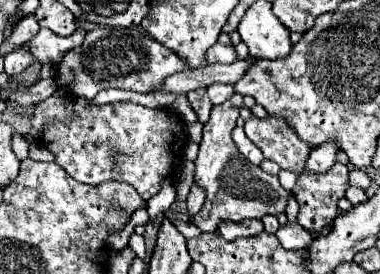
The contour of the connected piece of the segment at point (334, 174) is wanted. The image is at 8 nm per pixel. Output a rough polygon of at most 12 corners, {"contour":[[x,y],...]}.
{"contour":[[336,163],[318,177],[302,173],[292,195],[298,225],[330,233],[338,201],[350,187]]}

